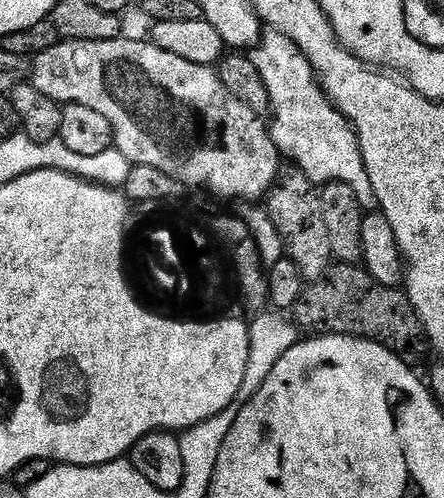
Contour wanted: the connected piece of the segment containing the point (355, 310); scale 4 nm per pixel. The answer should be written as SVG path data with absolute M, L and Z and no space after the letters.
M336 265L323 279L313 282L294 308L294 322L309 336L349 335L388 347L395 355L409 357L426 347L424 327L403 290L378 285L360 265Z

